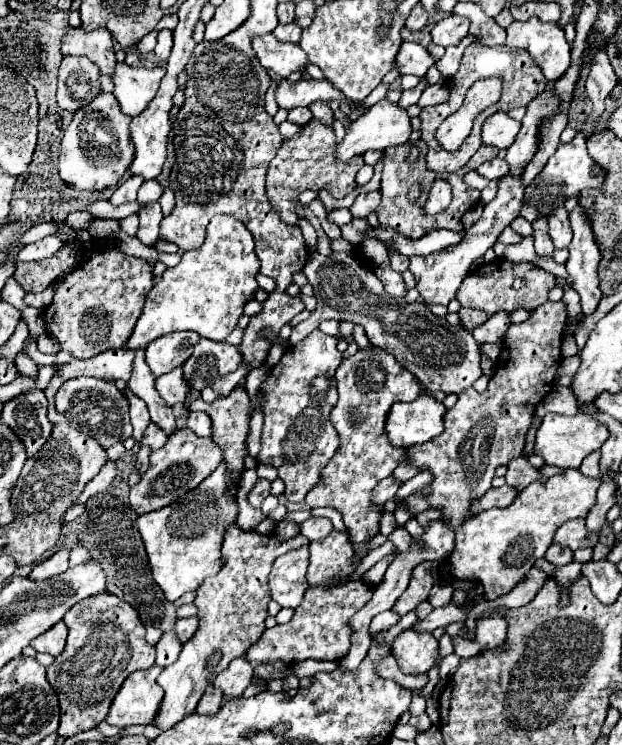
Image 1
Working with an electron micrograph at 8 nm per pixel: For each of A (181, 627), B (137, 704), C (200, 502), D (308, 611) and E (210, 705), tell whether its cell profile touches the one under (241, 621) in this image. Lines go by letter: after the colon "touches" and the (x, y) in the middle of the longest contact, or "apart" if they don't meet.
A: touches (195, 631)
B: touches (163, 695)
C: touches (220, 555)
D: touches (255, 641)
E: touches (201, 696)

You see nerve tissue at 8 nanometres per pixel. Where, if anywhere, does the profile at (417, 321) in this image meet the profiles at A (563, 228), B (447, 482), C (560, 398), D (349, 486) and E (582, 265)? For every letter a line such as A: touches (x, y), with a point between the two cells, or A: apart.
A: apart
B: touches (464, 390)
C: apart
D: touches (398, 362)
E: apart

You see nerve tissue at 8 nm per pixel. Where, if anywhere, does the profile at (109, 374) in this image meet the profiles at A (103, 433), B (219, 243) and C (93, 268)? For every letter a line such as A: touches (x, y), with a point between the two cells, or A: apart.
A: touches (89, 376)
B: touches (128, 349)
C: touches (96, 354)

